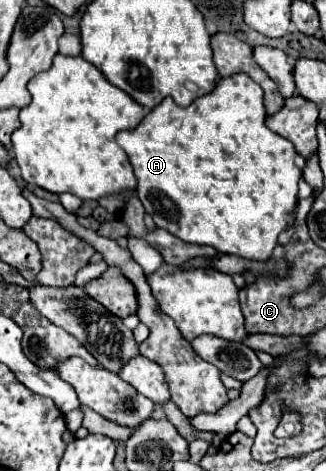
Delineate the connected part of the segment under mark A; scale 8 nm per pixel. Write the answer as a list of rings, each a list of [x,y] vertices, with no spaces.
[[[233,75],[229,79],[219,79],[213,93],[195,99],[189,107],[179,107],[171,97],[165,97],[159,107],[155,107],[151,113],[145,115],[145,119],[139,123],[139,127],[135,127],[133,131],[121,131],[117,135],[117,143],[129,155],[129,161],[131,161],[131,165],[135,169],[135,177],[137,177],[137,195],[141,199],[145,211],[153,217],[155,225],[161,229],[167,229],[171,235],[183,239],[185,243],[209,245],[209,247],[217,249],[217,253],[239,255],[243,259],[253,259],[253,261],[271,259],[273,249],[279,243],[279,233],[283,229],[287,229],[287,225],[289,225],[287,215],[293,213],[293,209],[297,207],[297,183],[303,173],[301,173],[301,167],[297,167],[297,163],[295,163],[297,151],[295,151],[293,143],[277,133],[273,133],[265,125],[265,117],[267,117],[267,113],[265,113],[265,105],[263,105],[263,89],[249,75]]]

